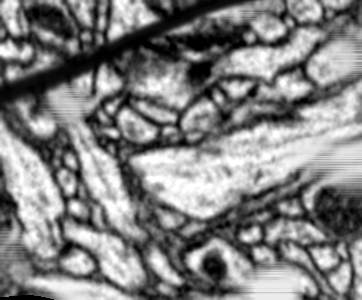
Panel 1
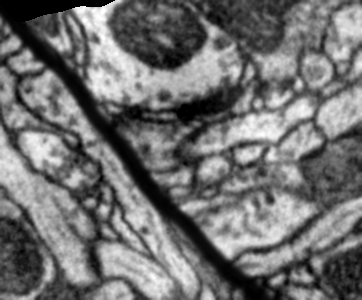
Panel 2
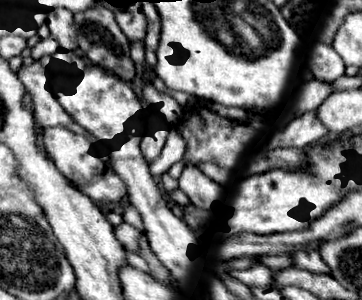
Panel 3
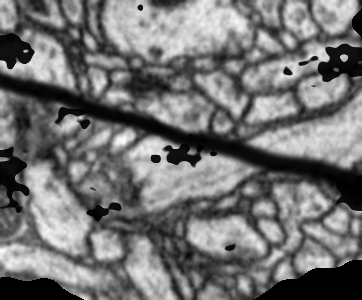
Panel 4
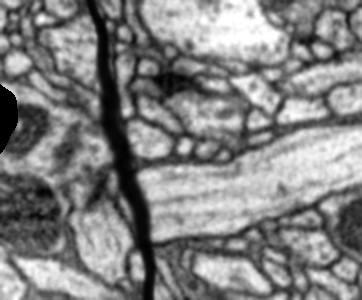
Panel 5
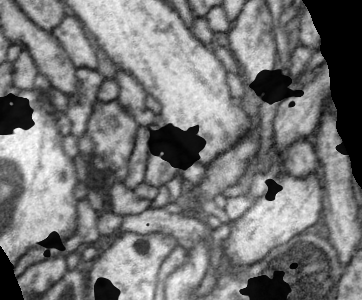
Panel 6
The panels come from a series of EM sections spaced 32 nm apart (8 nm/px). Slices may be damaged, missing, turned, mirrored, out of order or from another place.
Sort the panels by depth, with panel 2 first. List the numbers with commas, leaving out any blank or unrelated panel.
2, 3, 1, 6, 4, 5

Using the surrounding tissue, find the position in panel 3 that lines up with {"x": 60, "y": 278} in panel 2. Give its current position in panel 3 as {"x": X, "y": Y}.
{"x": 78, "y": 285}

